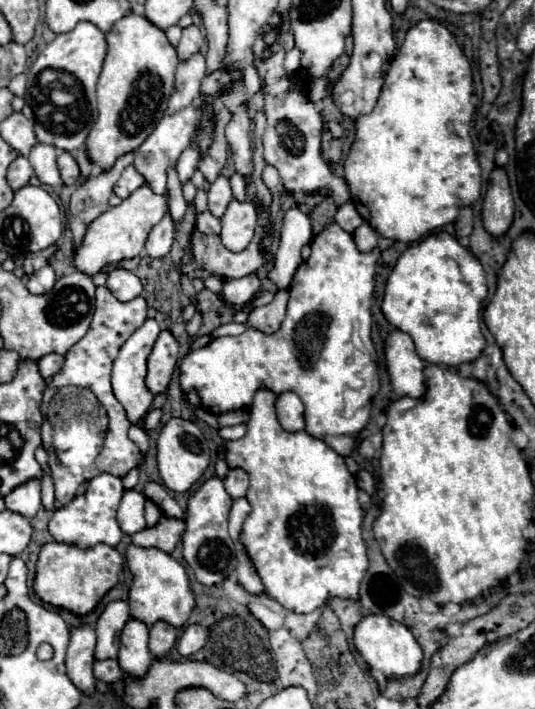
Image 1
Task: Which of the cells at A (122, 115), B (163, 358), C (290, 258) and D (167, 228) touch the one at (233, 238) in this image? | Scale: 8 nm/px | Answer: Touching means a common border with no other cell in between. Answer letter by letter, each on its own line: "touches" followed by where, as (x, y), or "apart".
A: apart
B: apart
C: apart
D: apart

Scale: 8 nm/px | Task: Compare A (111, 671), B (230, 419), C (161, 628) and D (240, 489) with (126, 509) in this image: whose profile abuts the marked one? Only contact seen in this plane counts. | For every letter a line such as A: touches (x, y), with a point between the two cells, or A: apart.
A: apart
B: apart
C: apart
D: apart

